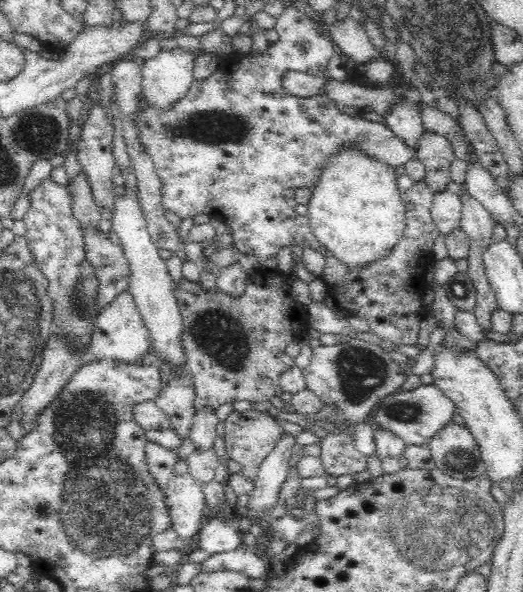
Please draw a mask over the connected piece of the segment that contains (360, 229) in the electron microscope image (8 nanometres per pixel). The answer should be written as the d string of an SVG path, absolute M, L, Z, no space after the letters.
M343 148L337 155L331 156L319 168L318 182L315 184L308 204L308 217L313 237L335 259L348 267L364 267L375 260L386 258L398 244L406 229L406 210L396 186L398 176L394 169L381 163L372 156L365 155L360 148Z

